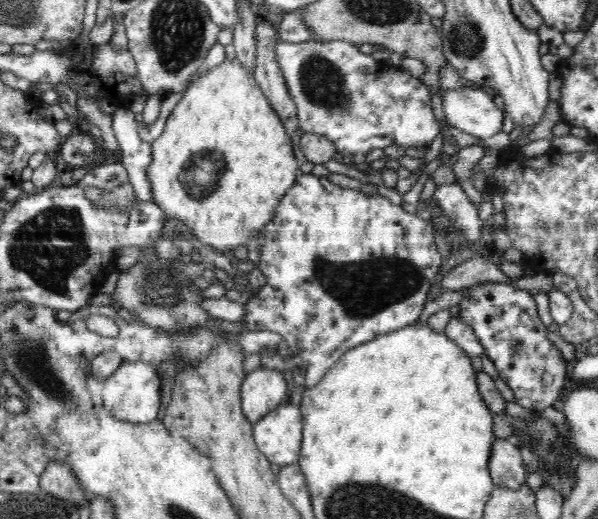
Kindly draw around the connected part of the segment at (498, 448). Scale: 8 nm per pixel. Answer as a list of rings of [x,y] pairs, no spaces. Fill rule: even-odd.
[[[495,439],[488,469],[494,485],[517,490],[526,483],[526,465],[518,445],[511,439]]]

